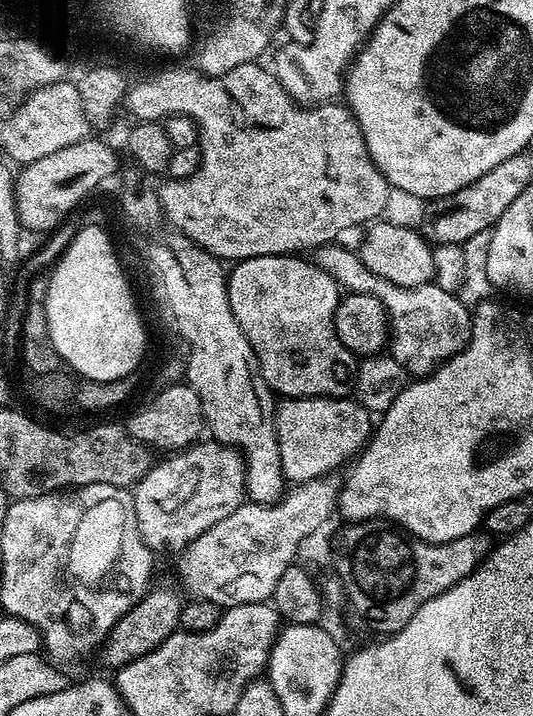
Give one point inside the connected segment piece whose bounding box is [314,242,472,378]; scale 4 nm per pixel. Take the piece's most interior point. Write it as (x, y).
(427, 325)

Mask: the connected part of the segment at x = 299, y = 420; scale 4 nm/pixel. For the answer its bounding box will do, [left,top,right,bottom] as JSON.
[276,396,373,485]

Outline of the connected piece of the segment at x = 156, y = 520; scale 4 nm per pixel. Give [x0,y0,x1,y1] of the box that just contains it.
[134,442,246,554]

